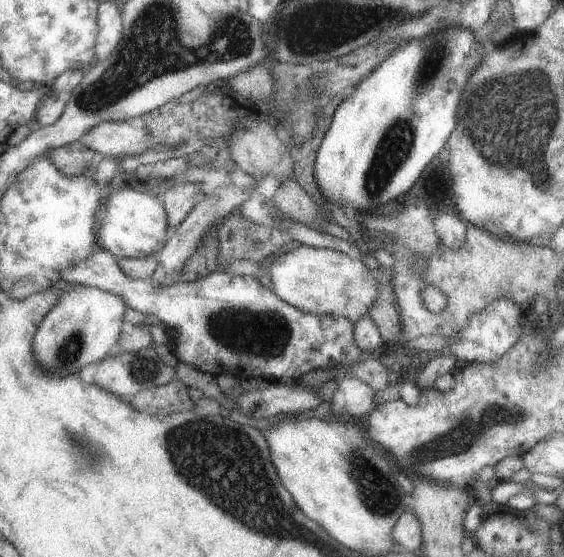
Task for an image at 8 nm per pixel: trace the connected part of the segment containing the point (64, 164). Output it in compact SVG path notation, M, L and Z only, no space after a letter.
M81 140L72 144L65 144L58 148L52 148L45 156L62 173L62 176L78 176L82 170L86 170L92 164L94 151L86 148Z

